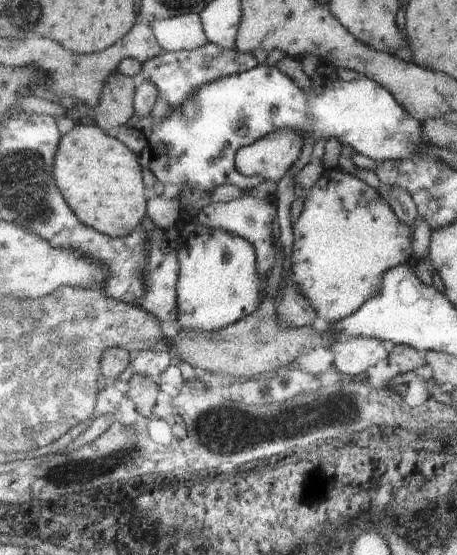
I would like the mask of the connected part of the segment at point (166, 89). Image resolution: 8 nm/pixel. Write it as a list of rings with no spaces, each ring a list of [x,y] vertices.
[[[208,42],[205,46],[195,50],[164,51],[151,60],[145,61],[142,66],[141,79],[146,79],[157,86],[160,97],[167,102],[172,110],[181,108],[191,96],[219,78],[233,76],[257,68],[257,60],[252,53],[241,53],[239,49],[224,49],[215,43]]]

